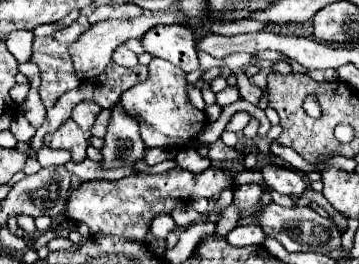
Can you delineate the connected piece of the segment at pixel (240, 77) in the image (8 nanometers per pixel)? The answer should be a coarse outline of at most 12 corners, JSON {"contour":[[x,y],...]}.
{"contour":[[243,69],[235,71],[241,99],[257,105],[261,87],[255,87]]}

